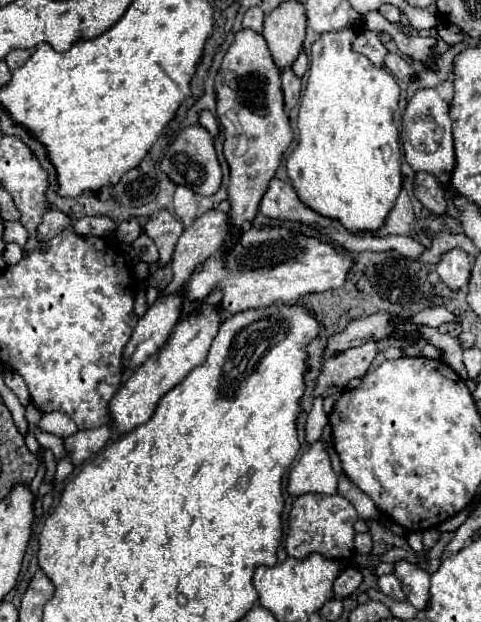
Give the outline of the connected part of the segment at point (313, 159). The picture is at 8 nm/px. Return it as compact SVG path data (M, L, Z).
M357 28L321 34L311 46L311 68L299 106L299 146L287 156L287 176L305 206L317 214L337 220L347 232L379 232L401 192L401 146L397 117L399 86L385 70L373 66L365 56L351 50Z

